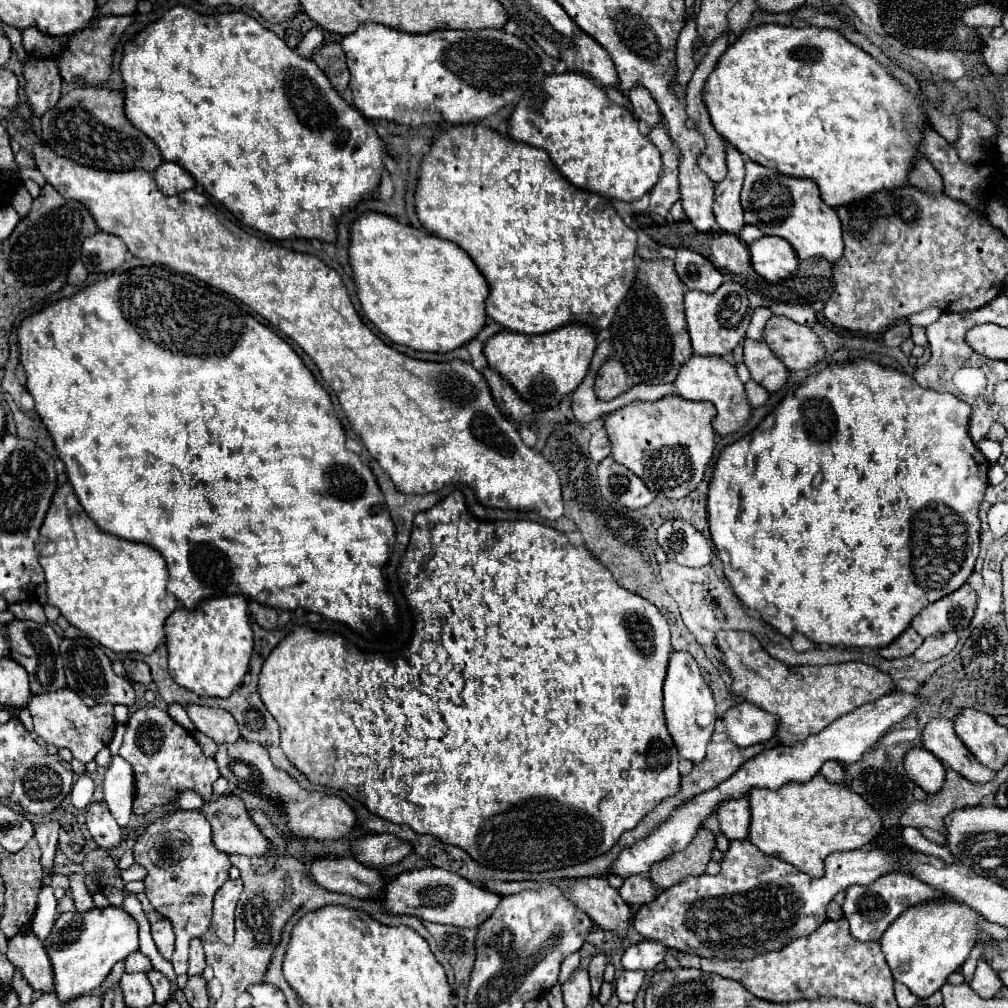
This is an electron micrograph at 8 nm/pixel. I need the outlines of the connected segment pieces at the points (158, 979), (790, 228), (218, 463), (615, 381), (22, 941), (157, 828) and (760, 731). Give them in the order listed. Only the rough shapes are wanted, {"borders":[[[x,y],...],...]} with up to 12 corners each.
{"borders":[[[147,973],[155,991],[155,1003],[163,1005],[171,997],[171,983],[163,973]],[[745,163],[745,221],[801,261],[843,255],[813,181]],[[151,265],[23,319],[101,531],[187,609],[397,625],[299,355]],[[615,357],[597,373],[595,393],[609,401],[627,391],[627,373]],[[35,933],[11,937],[7,957],[35,991],[53,991],[53,967]],[[173,811],[137,837],[147,899],[173,923],[171,959],[211,925],[229,879],[201,811]],[[749,703],[733,705],[721,721],[739,747],[773,737],[775,717]]]}

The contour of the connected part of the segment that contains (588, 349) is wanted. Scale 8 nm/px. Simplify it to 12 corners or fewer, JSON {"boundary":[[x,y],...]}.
{"boundary":[[499,331],[487,363],[545,409],[577,389],[595,331]]}

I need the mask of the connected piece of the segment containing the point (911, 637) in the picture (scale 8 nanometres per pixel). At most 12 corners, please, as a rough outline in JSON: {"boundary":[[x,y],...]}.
{"boundary":[[909,627],[891,645],[879,649],[885,659],[907,657],[923,637]]}

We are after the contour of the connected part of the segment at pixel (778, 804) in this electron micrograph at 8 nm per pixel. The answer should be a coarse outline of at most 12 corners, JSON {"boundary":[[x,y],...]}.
{"boundary":[[817,777],[749,789],[749,843],[821,877],[879,815]]}

